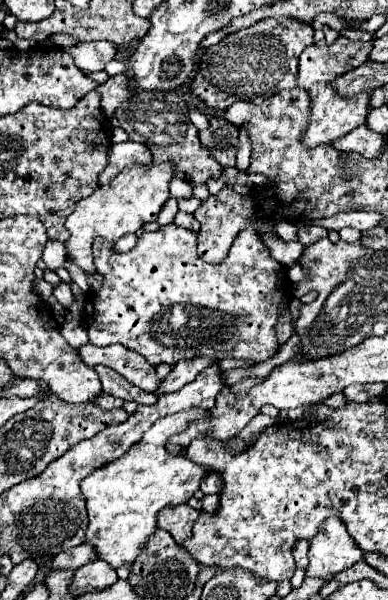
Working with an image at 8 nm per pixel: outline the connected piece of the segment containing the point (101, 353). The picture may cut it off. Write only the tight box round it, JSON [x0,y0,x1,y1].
[78,344,162,392]

